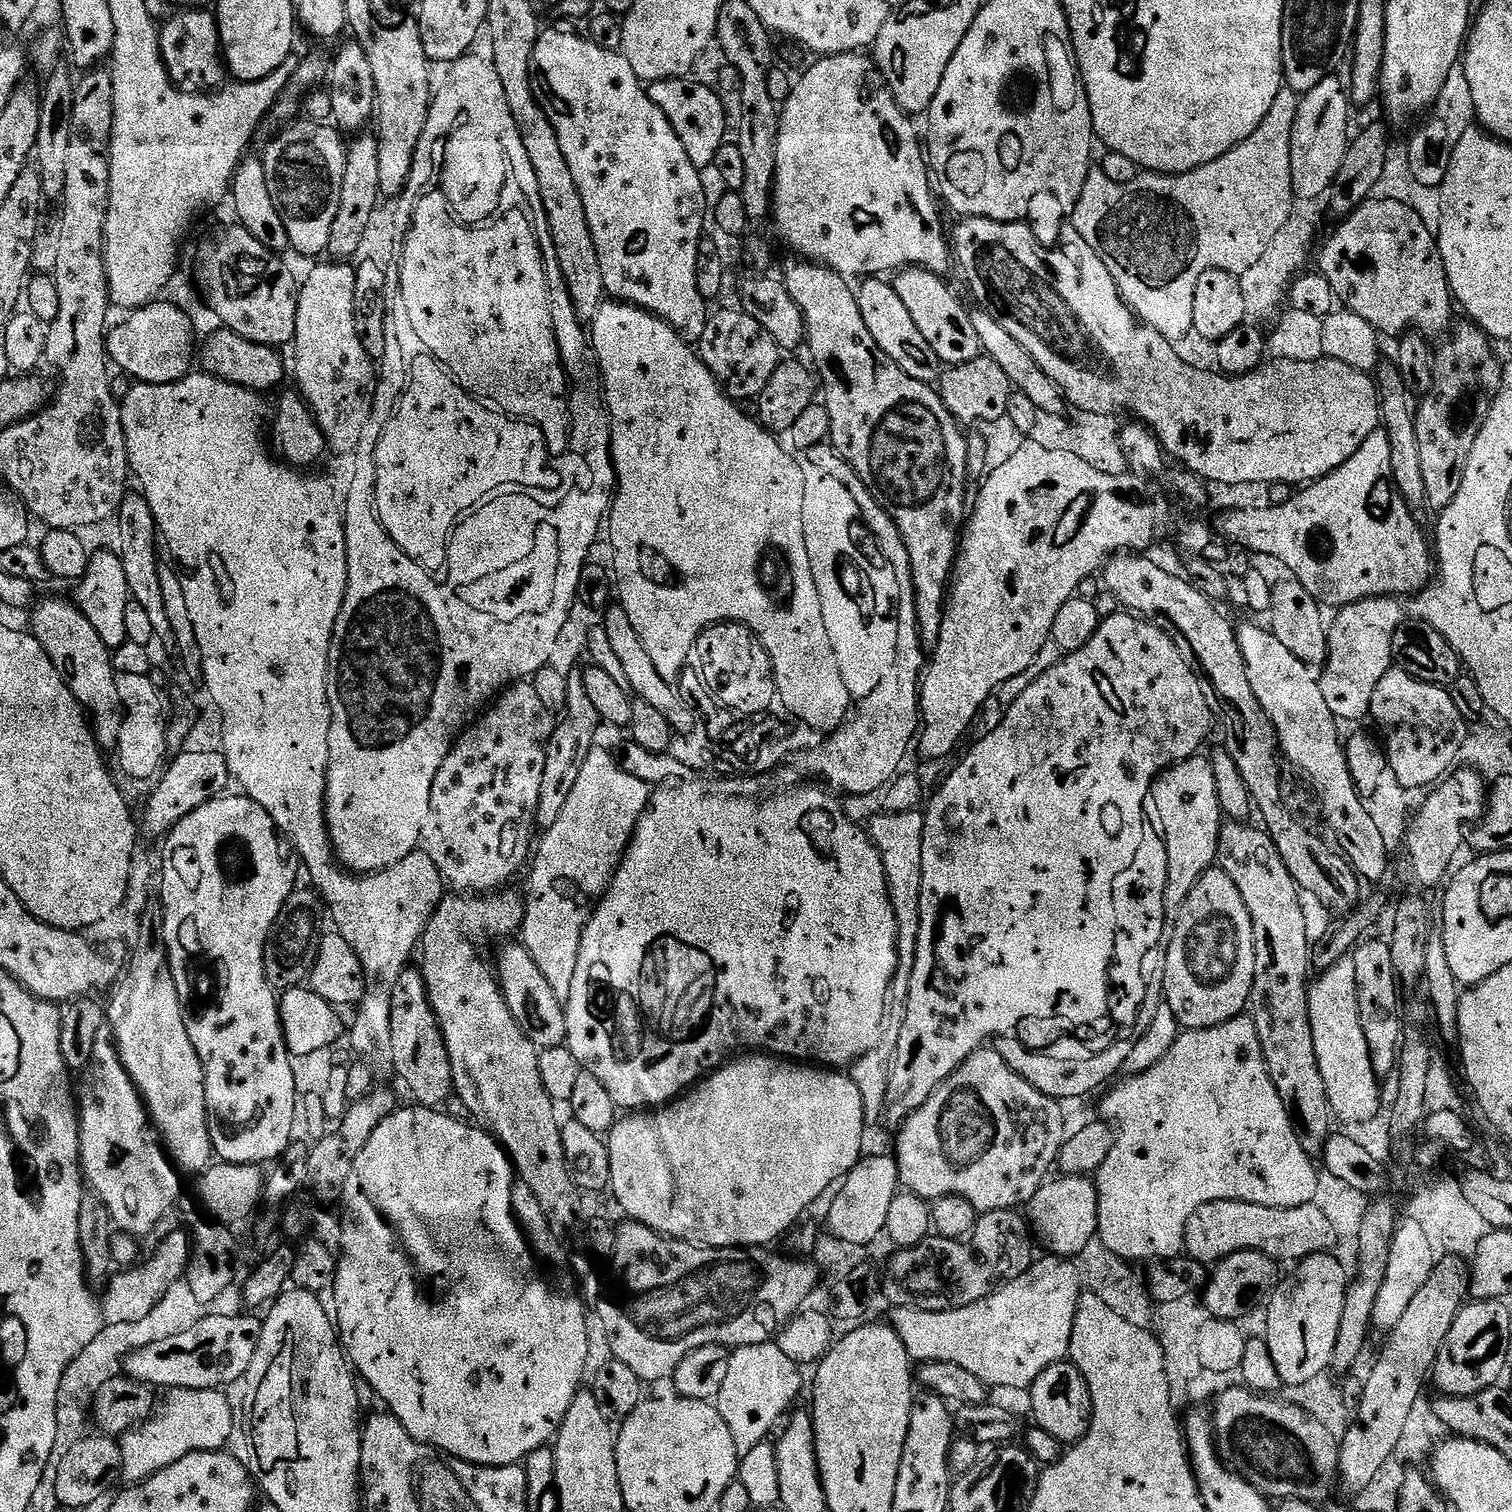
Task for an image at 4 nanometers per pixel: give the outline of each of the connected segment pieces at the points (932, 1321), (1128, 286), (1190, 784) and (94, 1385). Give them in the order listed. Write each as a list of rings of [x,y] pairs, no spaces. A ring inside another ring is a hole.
[[[1045,1257],[1042,1260],[1037,1259],[1032,1267],[1026,1270],[1026,1274],[1014,1278],[1014,1282],[999,1288],[995,1294],[986,1297],[982,1302],[974,1302],[970,1306],[945,1312],[892,1308],[892,1328],[902,1338],[913,1361],[924,1364],[954,1362],[954,1366],[962,1366],[962,1370],[974,1374],[974,1378],[992,1388],[1014,1386],[1029,1389],[1044,1370],[1063,1361],[1069,1355],[1072,1346],[1072,1327],[1084,1292],[1080,1274],[1073,1261],[1061,1257]]]
[[[1286,86],[1278,98],[1274,98],[1274,106],[1270,114],[1266,114],[1262,126],[1258,126],[1246,142],[1222,154],[1222,158],[1189,172],[1137,174],[1134,182],[1119,184],[1110,182],[1102,171],[1089,171],[1070,217],[1071,227],[1076,228],[1085,242],[1106,262],[1120,297],[1128,307],[1167,340],[1180,342],[1183,336],[1193,335],[1194,290],[1198,286],[1198,278],[1211,268],[1237,274],[1248,270],[1249,265],[1264,253],[1265,244],[1280,228],[1284,217],[1289,215],[1290,206],[1294,203],[1290,142],[1299,105],[1300,96]]]
[[[1197,754],[1188,757],[1187,760],[1179,760],[1177,764],[1164,769],[1152,783],[1152,788],[1144,803],[1144,810],[1148,813],[1152,827],[1164,837],[1166,846],[1168,881],[1166,882],[1164,907],[1168,910],[1179,910],[1186,902],[1190,890],[1194,890],[1194,886],[1199,880],[1217,863],[1216,855],[1220,849],[1222,813],[1218,800],[1218,782],[1214,782],[1211,759],[1207,755]]]
[[[175,1283],[170,1286],[162,1302],[151,1311],[147,1319],[142,1322],[108,1324],[67,1368],[66,1374],[63,1375],[62,1386],[59,1388],[58,1433],[54,1448],[51,1450],[51,1462],[47,1471],[49,1475],[56,1474],[63,1459],[80,1440],[84,1439],[88,1430],[86,1418],[88,1419],[89,1404],[106,1382],[112,1381],[123,1373],[123,1361],[127,1359],[129,1353],[152,1344],[158,1333],[174,1337],[182,1334],[192,1325],[189,1312],[184,1310],[186,1302],[188,1304],[187,1294],[185,1285]],[[158,1330],[161,1332],[157,1332]]]

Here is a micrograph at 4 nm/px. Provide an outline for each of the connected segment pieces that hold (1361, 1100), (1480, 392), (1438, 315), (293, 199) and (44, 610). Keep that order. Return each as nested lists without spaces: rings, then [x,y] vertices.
[[[1343,956],[1334,966],[1319,973],[1308,990],[1310,1026],[1314,1030],[1314,1050],[1318,1054],[1320,1073],[1326,1082],[1326,1094],[1337,1117],[1349,1116],[1356,1124],[1372,1120],[1380,1112],[1381,1077],[1370,1062],[1370,1046],[1362,1034],[1358,1014],[1358,994],[1354,978],[1354,958]]]
[[[1463,323],[1451,329],[1449,340],[1435,353],[1433,386],[1416,409],[1418,455],[1422,461],[1422,479],[1426,481],[1426,504],[1435,510],[1443,510],[1454,502],[1454,494],[1458,494],[1458,486],[1462,486],[1466,474],[1466,462],[1470,462],[1470,450],[1474,450],[1474,442],[1504,377],[1502,360],[1496,357],[1490,337],[1475,324]]]
[[[1369,198],[1338,224],[1320,248],[1318,271],[1330,282],[1330,290],[1347,311],[1364,318],[1378,333],[1394,338],[1409,330],[1423,334],[1447,333],[1453,327],[1454,297],[1446,278],[1440,245],[1413,208],[1402,202]]]
[[[300,118],[285,128],[288,129],[262,153],[266,186],[270,186],[270,198],[282,218],[282,226],[286,226],[286,234],[290,234],[292,248],[304,256],[324,254],[334,214],[338,214],[346,144],[340,141],[341,133],[328,122]]]
[[[71,599],[44,600],[38,604],[31,609],[30,635],[42,646],[42,650],[46,650],[58,674],[83,708],[88,723],[92,726],[96,743],[104,750],[115,749],[120,733],[122,709],[116,685],[118,672],[117,669],[112,669],[113,653],[106,646],[106,642],[98,638],[98,630],[90,626],[90,618],[86,618],[86,614],[82,614],[82,610]]]

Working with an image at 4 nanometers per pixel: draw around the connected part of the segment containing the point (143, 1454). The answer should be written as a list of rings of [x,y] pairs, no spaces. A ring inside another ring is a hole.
[[[174,1388],[167,1393],[164,1405],[130,1432],[119,1437],[122,1450],[121,1477],[129,1485],[148,1480],[154,1474],[174,1466],[192,1452],[218,1452],[232,1436],[234,1404],[223,1391],[217,1389]]]

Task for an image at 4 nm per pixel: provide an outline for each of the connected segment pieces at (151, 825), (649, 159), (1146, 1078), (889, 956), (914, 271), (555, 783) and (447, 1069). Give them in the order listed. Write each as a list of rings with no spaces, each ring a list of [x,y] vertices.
[[[185,750],[175,757],[172,765],[169,763],[163,769],[164,781],[152,792],[148,800],[148,828],[154,835],[163,837],[172,831],[172,828],[179,820],[186,818],[198,806],[202,806],[208,800],[215,800],[217,796],[225,795],[227,784],[230,784],[230,773],[226,758],[219,752],[191,752]]]
[[[541,31],[536,39],[534,54],[530,58],[530,78],[536,101],[546,110],[546,118],[550,118],[550,126],[558,134],[558,146],[562,146],[562,155],[566,157],[566,166],[570,166],[570,174],[574,174],[574,186],[578,186],[578,194],[582,194],[582,206],[586,210],[586,222],[590,226],[590,234],[594,238],[594,250],[598,250],[598,266],[602,266],[602,282],[605,293],[613,301],[630,304],[634,308],[641,308],[644,312],[665,320],[683,340],[699,342],[702,330],[706,330],[706,322],[710,315],[709,305],[698,294],[698,246],[704,232],[704,211],[709,211],[708,196],[704,193],[704,180],[701,169],[686,158],[686,150],[682,150],[682,142],[678,142],[678,134],[670,126],[666,114],[654,106],[648,96],[647,87],[634,74],[630,62],[624,57],[623,51],[611,52],[602,50],[587,35],[575,36],[572,32]]]
[[[1241,1014],[1230,1022],[1219,1024],[1213,1028],[1193,1028],[1181,1031],[1180,1037],[1166,1050],[1166,1058],[1150,1070],[1146,1070],[1137,1076],[1129,1076],[1121,1079],[1117,1088],[1107,1089],[1108,1097],[1100,1104],[1100,1112],[1105,1121],[1114,1129],[1116,1141],[1102,1166],[1094,1174],[1096,1193],[1098,1194],[1098,1214],[1102,1225],[1102,1240],[1109,1248],[1113,1257],[1125,1262],[1132,1260],[1150,1260],[1149,1262],[1161,1262],[1174,1259],[1184,1252],[1184,1235],[1186,1234],[1186,1222],[1190,1222],[1190,1214],[1198,1210],[1203,1204],[1218,1202],[1219,1200],[1237,1200],[1247,1204],[1258,1206],[1270,1206],[1271,1208],[1297,1208],[1303,1204],[1311,1204],[1315,1201],[1316,1191],[1320,1185],[1320,1176],[1314,1165],[1313,1157],[1302,1150],[1300,1139],[1296,1133],[1296,1126],[1292,1123],[1292,1116],[1288,1107],[1282,1102],[1278,1090],[1268,1073],[1268,1067],[1264,1061],[1262,1042],[1258,1038],[1258,1030],[1254,1026],[1251,1015]]]
[[[684,782],[679,786],[660,786],[651,793],[651,803],[641,814],[633,832],[632,840],[621,858],[620,865],[612,878],[612,884],[602,901],[596,905],[588,920],[584,933],[581,936],[581,948],[578,952],[578,962],[574,971],[574,982],[571,983],[569,1000],[566,1003],[566,1026],[568,1027],[568,1039],[566,1046],[578,1058],[583,1071],[594,1074],[602,1086],[606,1086],[610,1098],[614,1098],[617,1109],[620,1110],[655,1110],[663,1105],[671,1104],[681,1094],[689,1091],[697,1082],[705,1076],[716,1071],[721,1064],[745,1050],[763,1050],[765,1053],[781,1058],[787,1058],[793,1062],[811,1062],[816,1066],[827,1066],[832,1070],[844,1070],[860,1060],[865,1054],[876,1048],[881,1043],[880,1031],[884,1028],[884,1011],[890,1005],[890,993],[893,989],[893,980],[896,979],[897,964],[900,956],[896,952],[896,918],[892,898],[888,893],[888,879],[884,863],[880,857],[880,851],[876,844],[868,844],[863,836],[855,833],[855,829],[847,824],[840,811],[841,797],[839,795],[825,795],[817,791],[798,792],[795,796],[787,796],[784,790],[780,790],[771,798],[756,799],[742,796],[740,802],[722,803],[718,799],[711,799],[710,794],[704,792],[703,787],[695,783]]]
[[[901,268],[891,277],[892,288],[902,298],[910,318],[914,318],[918,330],[925,335],[926,342],[938,354],[946,366],[965,364],[981,355],[980,339],[972,322],[972,312],[964,309],[964,304],[948,289],[945,277],[927,272],[925,268]]]
[[[569,675],[568,684],[569,696],[548,743],[546,770],[542,770],[542,791],[538,794],[536,823],[544,830],[554,826],[554,822],[557,822],[558,816],[565,809],[574,784],[578,781],[579,771],[586,762],[588,751],[597,743],[596,731],[602,728],[598,710],[594,710],[594,702],[590,702],[590,697],[586,694],[583,675]]]
[[[406,970],[392,988],[390,1047],[394,1049],[394,1073],[408,1087],[421,1108],[439,1109],[454,1096],[454,1078],[444,1032],[432,1009],[428,988],[419,971]]]

